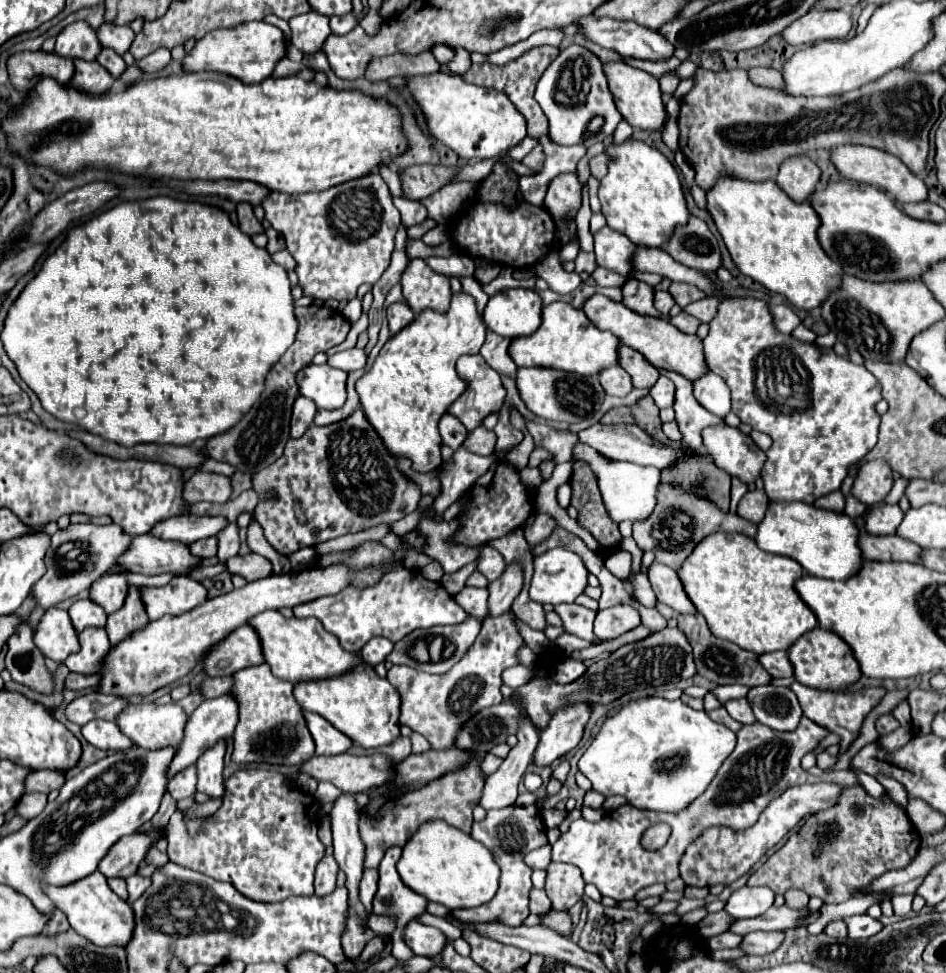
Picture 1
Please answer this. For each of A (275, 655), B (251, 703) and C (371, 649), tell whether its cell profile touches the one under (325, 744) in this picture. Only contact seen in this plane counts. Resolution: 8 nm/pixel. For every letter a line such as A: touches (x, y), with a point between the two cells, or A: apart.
A: apart
B: touches (309, 732)
C: apart

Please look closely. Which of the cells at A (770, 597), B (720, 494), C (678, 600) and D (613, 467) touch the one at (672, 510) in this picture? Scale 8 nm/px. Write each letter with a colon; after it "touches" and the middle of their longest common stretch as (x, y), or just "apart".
A: touches (711, 534)
B: touches (697, 493)
C: touches (665, 564)
D: touches (653, 508)

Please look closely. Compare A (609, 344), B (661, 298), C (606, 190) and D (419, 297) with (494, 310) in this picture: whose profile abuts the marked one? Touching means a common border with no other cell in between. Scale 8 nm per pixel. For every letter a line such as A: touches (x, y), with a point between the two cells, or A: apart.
A: touches (535, 330)
B: apart
C: apart
D: apart

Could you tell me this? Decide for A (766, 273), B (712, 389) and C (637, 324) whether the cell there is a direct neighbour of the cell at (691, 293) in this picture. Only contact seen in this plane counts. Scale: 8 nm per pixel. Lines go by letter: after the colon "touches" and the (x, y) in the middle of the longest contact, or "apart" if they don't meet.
A: apart
B: apart
C: apart

